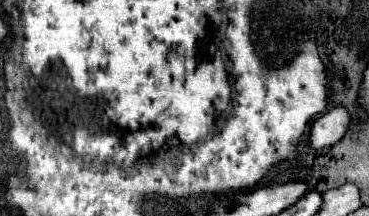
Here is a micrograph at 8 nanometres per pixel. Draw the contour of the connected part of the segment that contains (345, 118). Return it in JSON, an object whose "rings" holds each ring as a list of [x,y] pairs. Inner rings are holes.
{"rings":[[[337,106],[325,114],[321,114],[309,130],[309,138],[307,138],[307,146],[321,150],[321,148],[331,148],[337,140],[341,140],[351,124],[351,114]]]}

